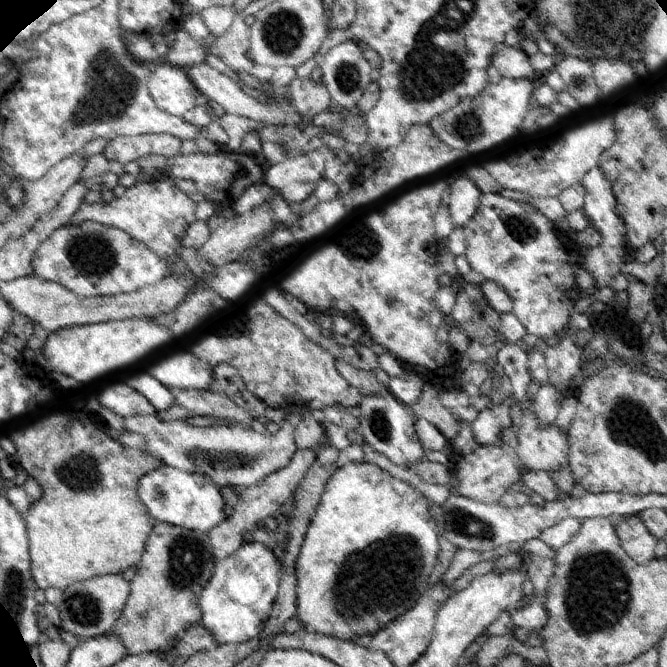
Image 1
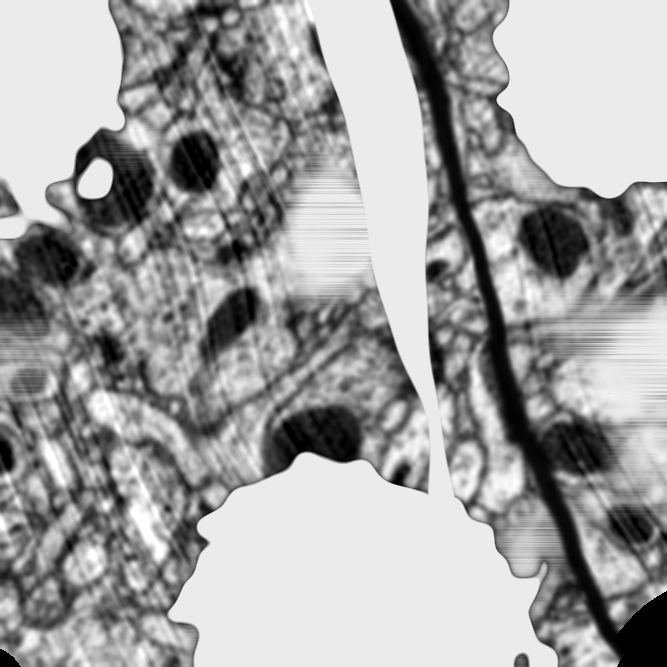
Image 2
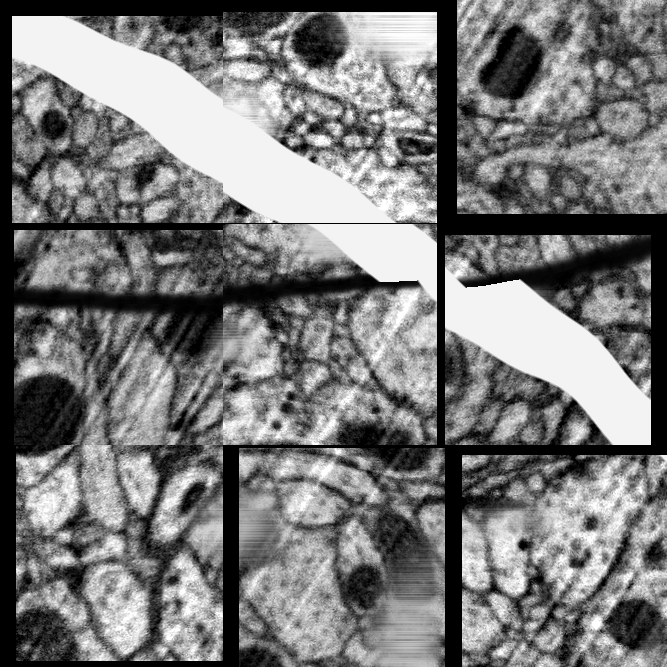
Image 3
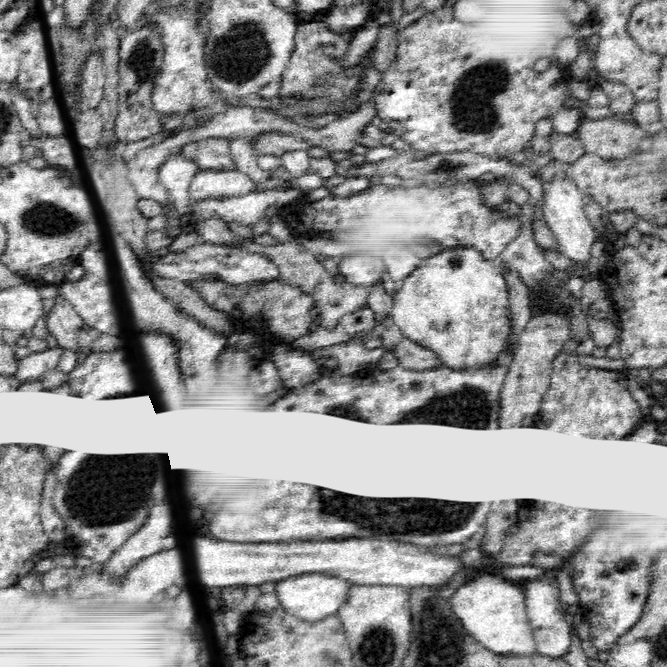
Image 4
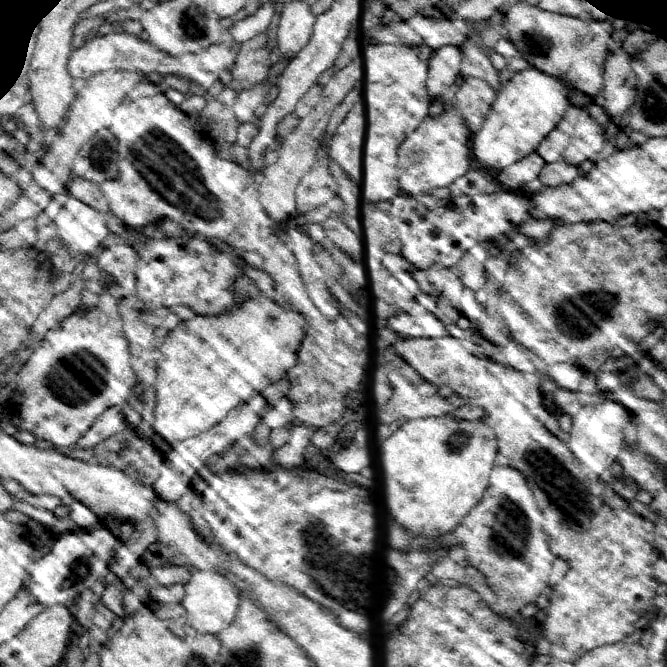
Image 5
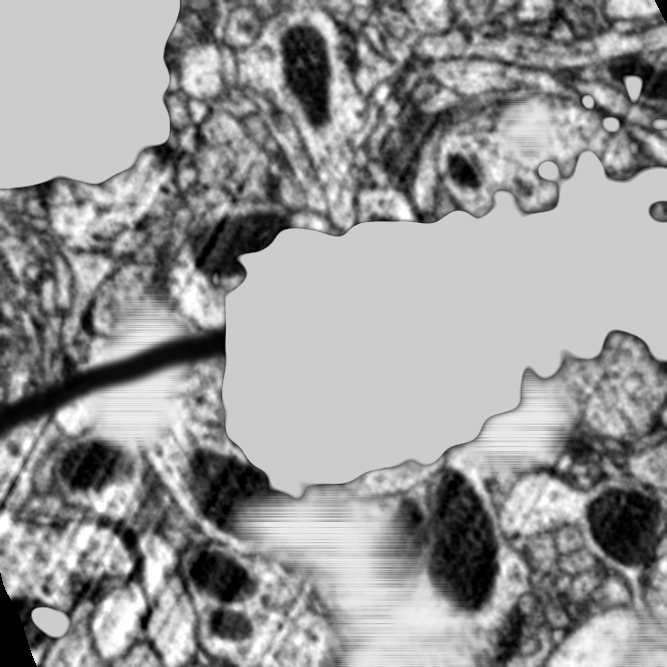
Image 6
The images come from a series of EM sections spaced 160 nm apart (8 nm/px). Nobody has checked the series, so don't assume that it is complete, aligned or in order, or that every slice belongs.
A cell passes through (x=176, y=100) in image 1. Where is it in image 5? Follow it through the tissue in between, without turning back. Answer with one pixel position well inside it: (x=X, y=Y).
(x=80, y=227)

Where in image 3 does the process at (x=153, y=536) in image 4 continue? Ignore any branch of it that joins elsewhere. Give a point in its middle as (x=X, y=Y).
(x=56, y=503)

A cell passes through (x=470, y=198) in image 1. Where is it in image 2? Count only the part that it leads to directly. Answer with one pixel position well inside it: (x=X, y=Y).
(x=212, y=226)

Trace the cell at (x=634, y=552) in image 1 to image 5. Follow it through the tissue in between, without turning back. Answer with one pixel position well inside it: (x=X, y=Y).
(x=655, y=436)

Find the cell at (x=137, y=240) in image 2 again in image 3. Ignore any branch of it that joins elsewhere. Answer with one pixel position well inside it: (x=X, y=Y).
(x=141, y=149)

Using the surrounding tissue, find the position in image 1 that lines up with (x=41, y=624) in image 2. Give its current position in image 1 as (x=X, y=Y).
(x=112, y=41)

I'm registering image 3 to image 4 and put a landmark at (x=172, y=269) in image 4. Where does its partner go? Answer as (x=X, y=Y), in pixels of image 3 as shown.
(x=170, y=279)

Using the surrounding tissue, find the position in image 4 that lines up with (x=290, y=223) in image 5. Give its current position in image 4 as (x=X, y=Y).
(x=148, y=206)

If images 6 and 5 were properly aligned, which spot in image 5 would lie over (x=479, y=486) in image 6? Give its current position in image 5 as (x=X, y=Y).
(x=546, y=437)

